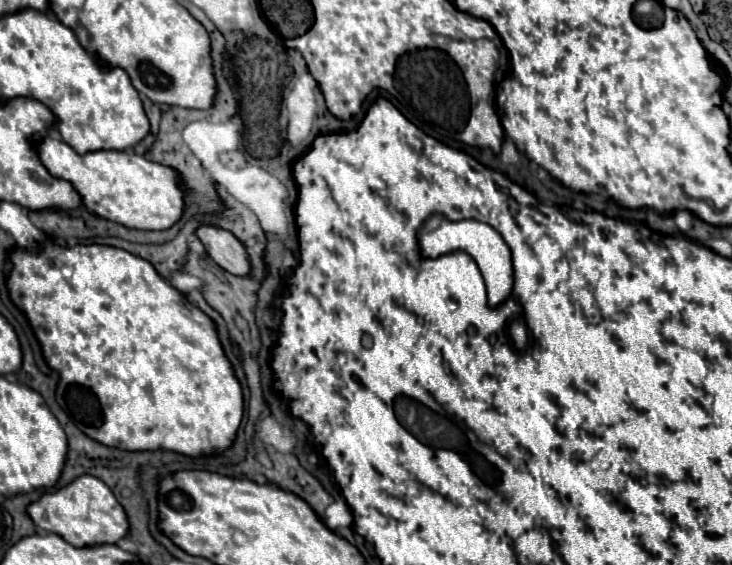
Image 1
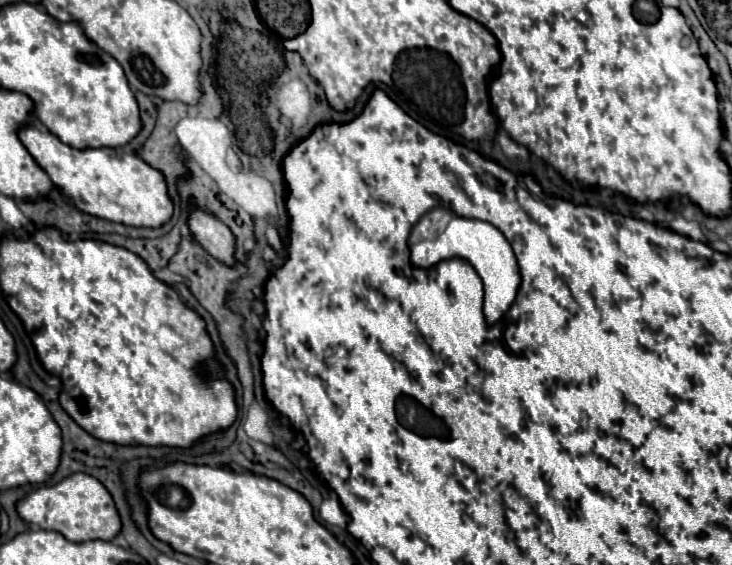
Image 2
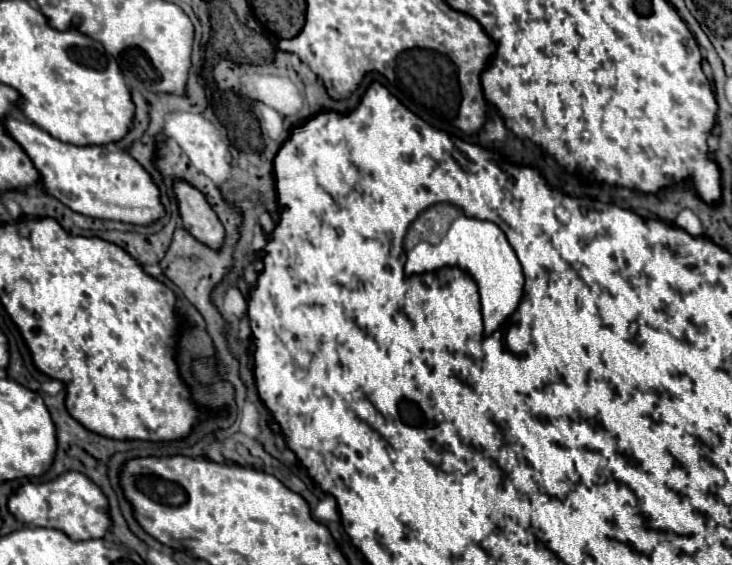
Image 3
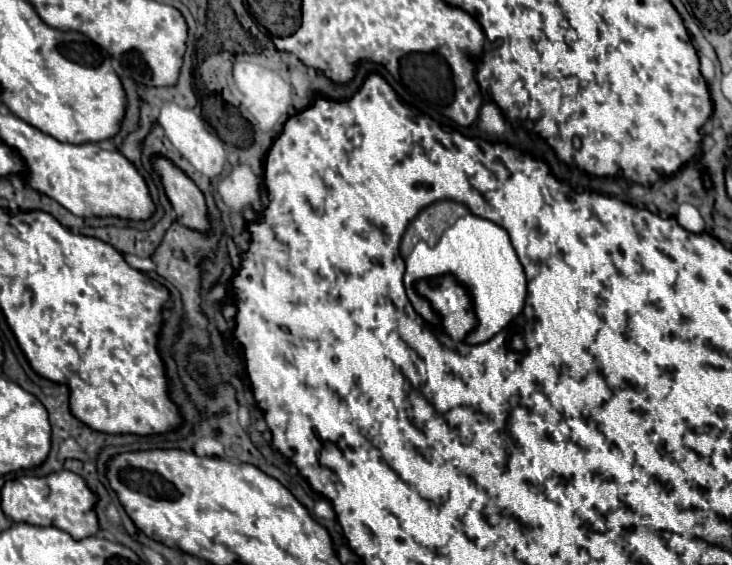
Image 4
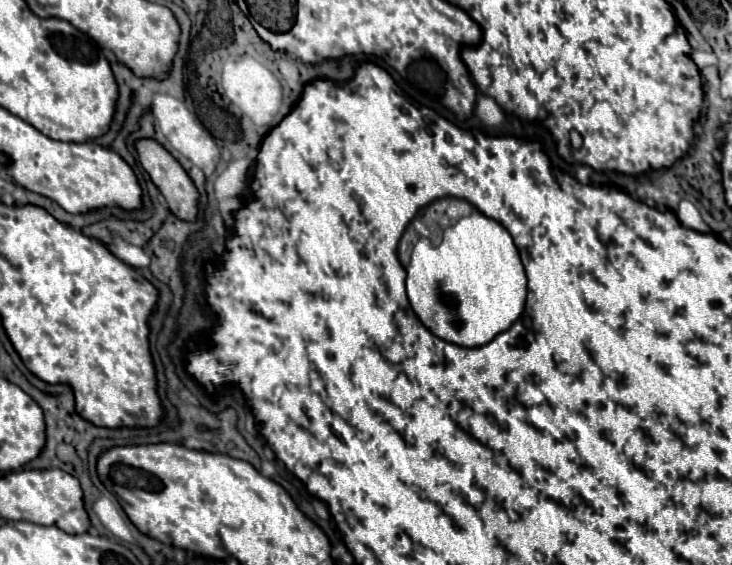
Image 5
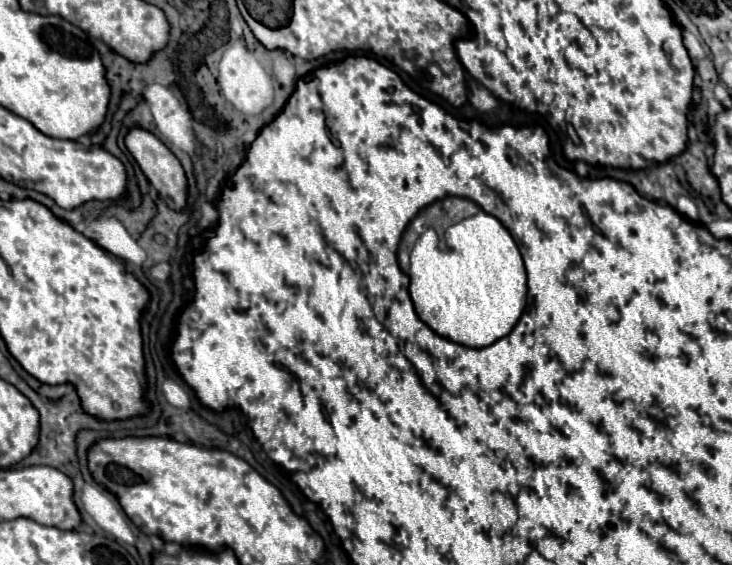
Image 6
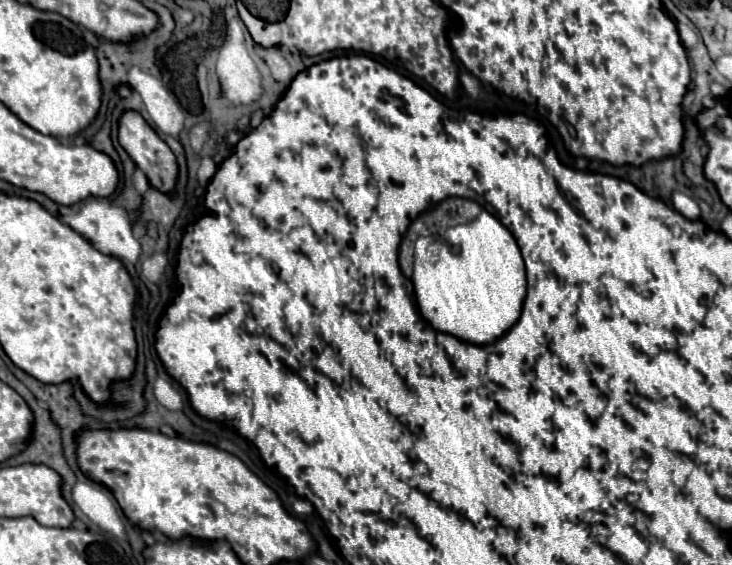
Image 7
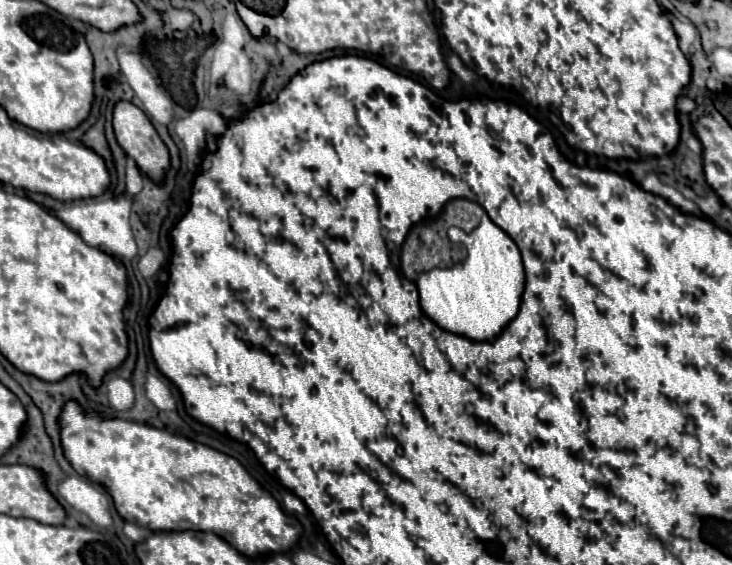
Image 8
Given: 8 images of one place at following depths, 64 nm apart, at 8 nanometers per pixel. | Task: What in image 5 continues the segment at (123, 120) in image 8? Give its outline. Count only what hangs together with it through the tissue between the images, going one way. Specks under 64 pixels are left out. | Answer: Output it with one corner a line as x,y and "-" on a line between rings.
138,138
134,142
134,148
138,152
140,164
144,166
144,170
150,174
152,182
156,184
156,188
162,192
162,196
168,202
168,208
172,210
172,214
176,214
180,220
194,220
196,218
196,202
198,202
198,192
192,184
192,180
188,178
186,170
180,166
180,162
164,148
160,146
154,138

